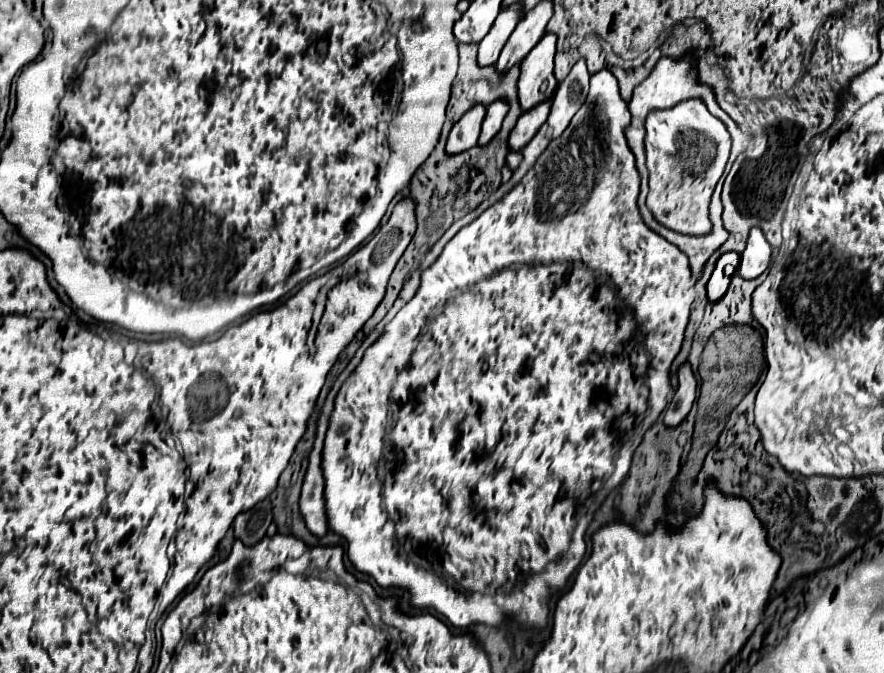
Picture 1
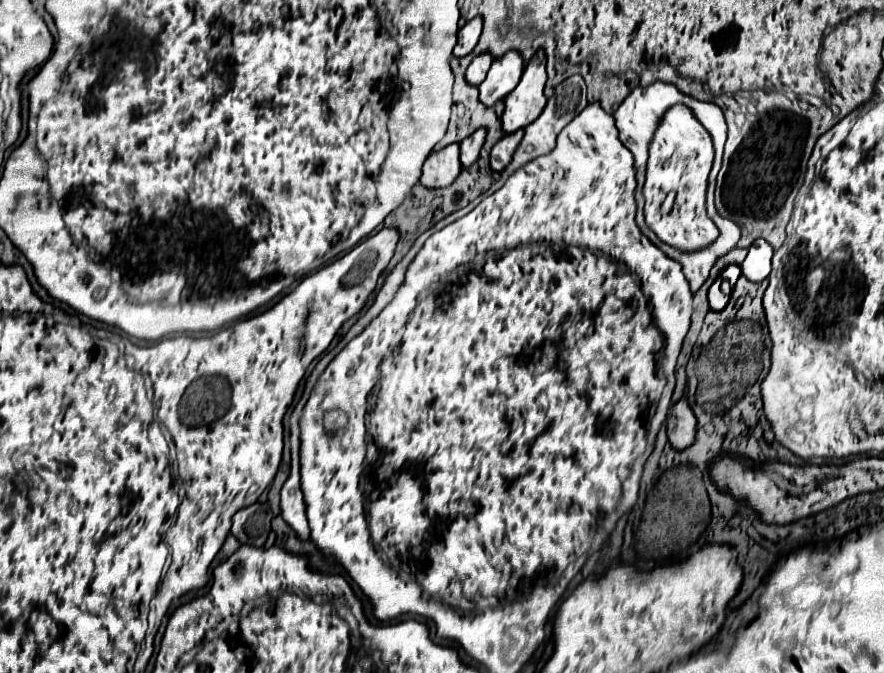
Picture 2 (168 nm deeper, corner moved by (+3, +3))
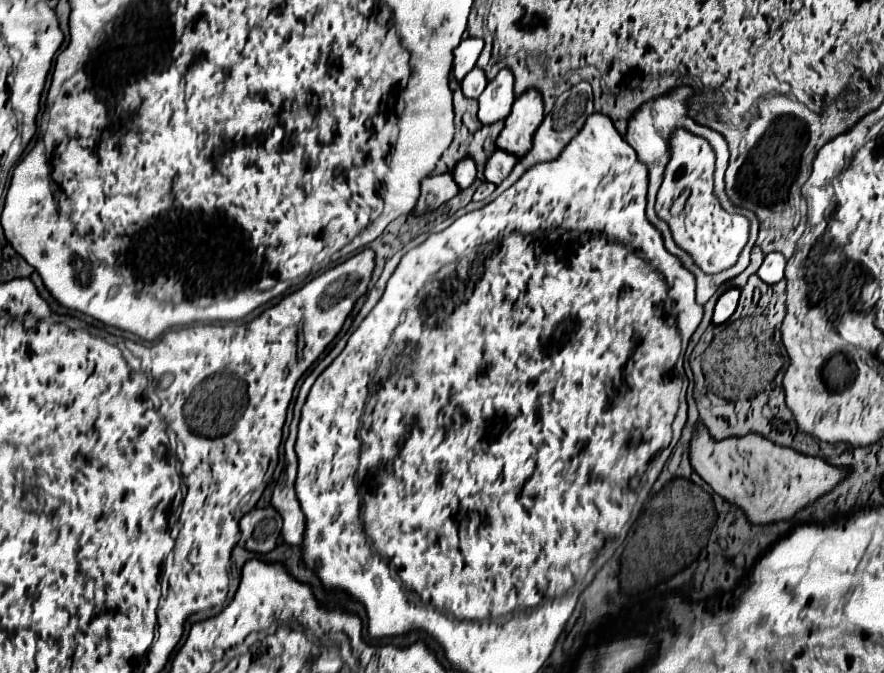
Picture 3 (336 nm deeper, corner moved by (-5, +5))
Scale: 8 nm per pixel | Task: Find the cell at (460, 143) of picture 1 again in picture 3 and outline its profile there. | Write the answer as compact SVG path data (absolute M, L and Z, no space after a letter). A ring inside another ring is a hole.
M443 172L443 174L437 174L437 176L423 178L421 198L415 206L415 212L421 214L421 212L427 212L427 210L435 210L437 206L451 200L457 192L459 192L459 186L453 180L453 172Z

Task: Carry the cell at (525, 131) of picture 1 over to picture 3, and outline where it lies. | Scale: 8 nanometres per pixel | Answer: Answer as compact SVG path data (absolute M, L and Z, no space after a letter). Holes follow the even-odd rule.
M497 150L489 160L487 160L487 166L485 166L485 178L487 182L493 182L493 184L501 184L509 172L513 170L513 166L517 164L517 156L515 154L509 154L505 150Z

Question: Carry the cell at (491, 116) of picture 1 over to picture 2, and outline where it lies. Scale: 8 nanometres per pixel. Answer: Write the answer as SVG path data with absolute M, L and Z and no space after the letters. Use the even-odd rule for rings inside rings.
M479 128L475 134L471 134L469 138L465 138L461 142L461 146L459 146L459 162L461 162L461 168L467 168L467 166L471 166L477 160L479 150L481 150L481 146L485 142L485 134L487 132L483 128Z

